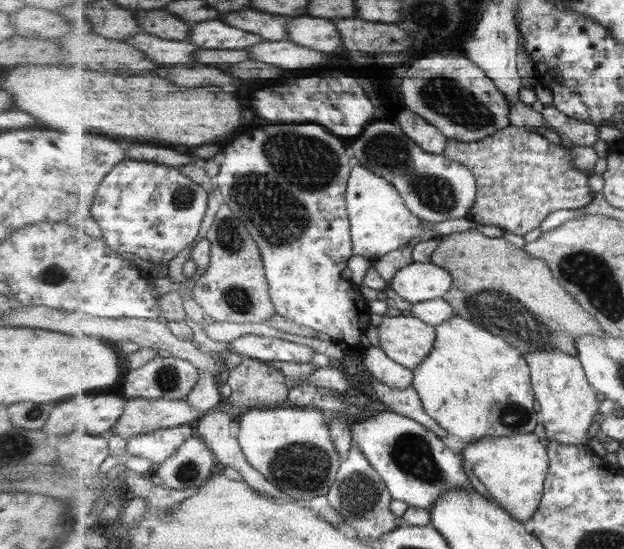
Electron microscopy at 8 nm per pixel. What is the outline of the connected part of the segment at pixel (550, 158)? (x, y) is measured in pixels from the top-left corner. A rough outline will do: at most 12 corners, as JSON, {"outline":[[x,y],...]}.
{"outline":[[508,126],[444,155],[479,185],[470,218],[525,236],[593,202],[590,173]]}

